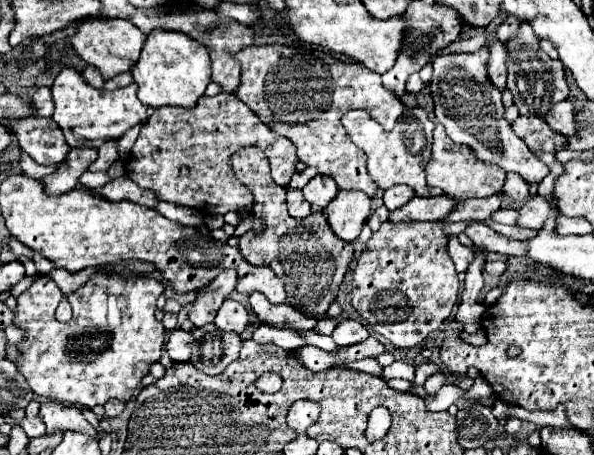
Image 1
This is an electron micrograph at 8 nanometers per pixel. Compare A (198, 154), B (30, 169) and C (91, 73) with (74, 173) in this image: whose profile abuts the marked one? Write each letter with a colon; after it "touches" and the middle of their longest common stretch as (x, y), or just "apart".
A: apart
B: touches (48, 174)
C: apart

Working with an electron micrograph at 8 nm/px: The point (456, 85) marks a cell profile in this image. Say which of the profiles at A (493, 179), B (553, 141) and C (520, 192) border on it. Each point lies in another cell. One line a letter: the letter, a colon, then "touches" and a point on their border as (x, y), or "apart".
A: touches (471, 148)
B: touches (522, 139)
C: touches (520, 175)

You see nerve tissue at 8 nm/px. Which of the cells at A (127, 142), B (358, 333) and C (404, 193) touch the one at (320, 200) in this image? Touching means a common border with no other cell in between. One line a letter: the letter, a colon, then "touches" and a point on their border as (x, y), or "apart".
A: apart
B: apart
C: apart

